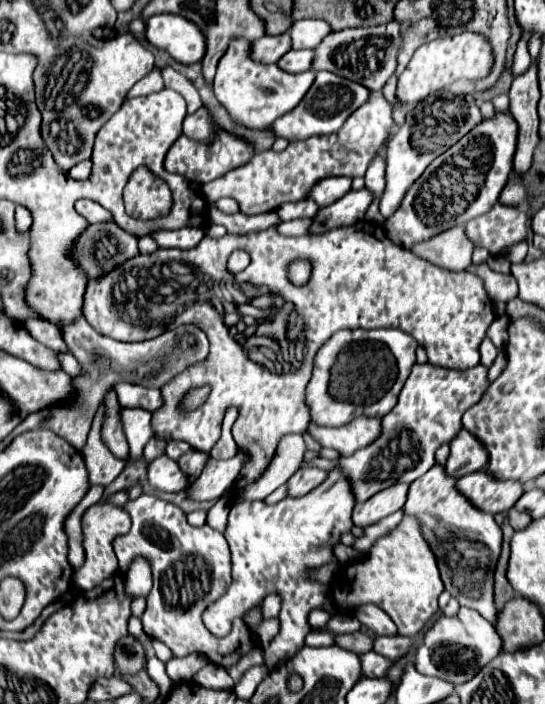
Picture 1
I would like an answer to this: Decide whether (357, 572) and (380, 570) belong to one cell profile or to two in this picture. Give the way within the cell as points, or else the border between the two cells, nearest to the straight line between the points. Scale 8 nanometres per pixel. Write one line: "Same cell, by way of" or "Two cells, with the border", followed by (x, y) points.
Same cell, by way of (360, 571)

